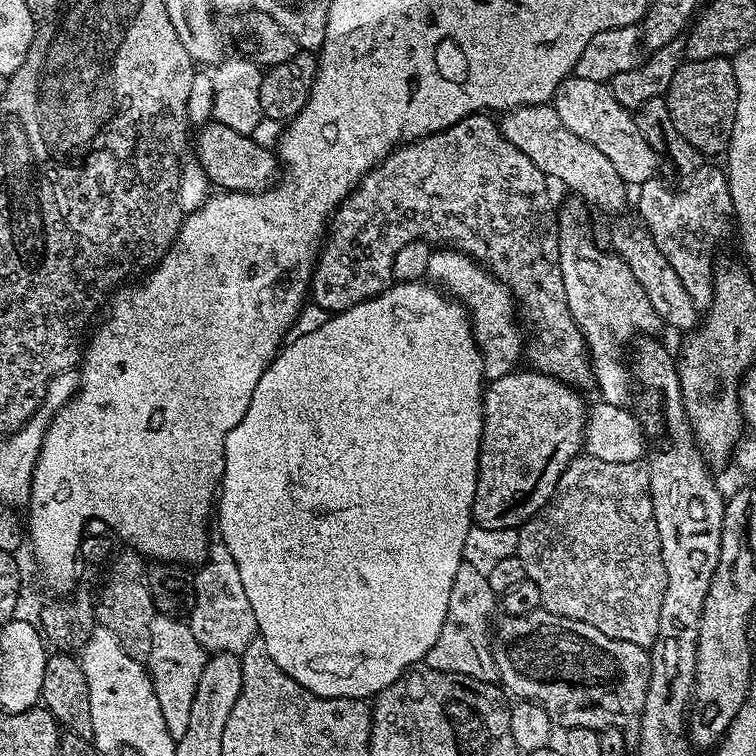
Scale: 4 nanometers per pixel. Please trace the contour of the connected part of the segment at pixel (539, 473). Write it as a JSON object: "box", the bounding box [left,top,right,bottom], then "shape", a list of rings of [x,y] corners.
{"box":[472,370,586,530],"shape":[[[535,370],[520,371],[507,372],[484,389],[484,425],[472,522],[475,527],[486,530],[519,529],[531,516],[543,510],[556,492],[558,478],[568,463],[581,455],[584,443],[586,403],[580,397],[583,395],[552,376]]]}

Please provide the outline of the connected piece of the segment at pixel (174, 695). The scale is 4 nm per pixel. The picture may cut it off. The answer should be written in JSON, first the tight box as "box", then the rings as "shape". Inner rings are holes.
{"box":[146,615,206,741],"shape":[[[171,615],[152,617],[150,658],[146,667],[156,686],[158,706],[162,706],[162,718],[166,718],[166,730],[170,730],[172,739],[177,741],[186,734],[186,726],[190,726],[190,706],[194,706],[196,683],[204,669],[206,653],[187,623],[183,619],[174,619]]]}

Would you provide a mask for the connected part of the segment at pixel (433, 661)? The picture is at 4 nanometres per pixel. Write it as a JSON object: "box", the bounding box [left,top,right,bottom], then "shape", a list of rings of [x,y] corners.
{"box":[422,563,498,684],"shape":[[[461,563],[458,574],[454,574],[454,586],[450,586],[450,602],[446,606],[446,618],[442,622],[442,630],[438,630],[438,638],[434,638],[434,646],[430,646],[430,650],[424,655],[422,661],[423,667],[442,670],[450,674],[462,674],[466,678],[474,678],[475,680],[486,682],[487,684],[493,683],[498,676],[498,665],[494,662],[494,654],[492,653],[492,637],[494,635],[494,619],[492,620],[492,615],[494,615],[495,612],[498,612],[498,593],[494,590],[490,590],[490,582],[488,581],[487,575],[478,570],[474,570],[474,566]]]}

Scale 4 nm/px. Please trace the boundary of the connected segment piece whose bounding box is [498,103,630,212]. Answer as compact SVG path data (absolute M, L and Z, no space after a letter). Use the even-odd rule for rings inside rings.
M551 103L527 104L505 111L501 116L504 117L498 120L500 133L514 146L518 146L518 150L522 150L522 154L526 154L526 158L530 158L530 162L534 162L534 166L538 166L545 177L553 181L561 180L566 187L576 191L573 193L579 199L589 205L597 204L604 212L620 212L627 200L629 203L629 189L610 160L600 150L590 146L590 142L578 138L578 134L570 134L570 130L560 124Z

